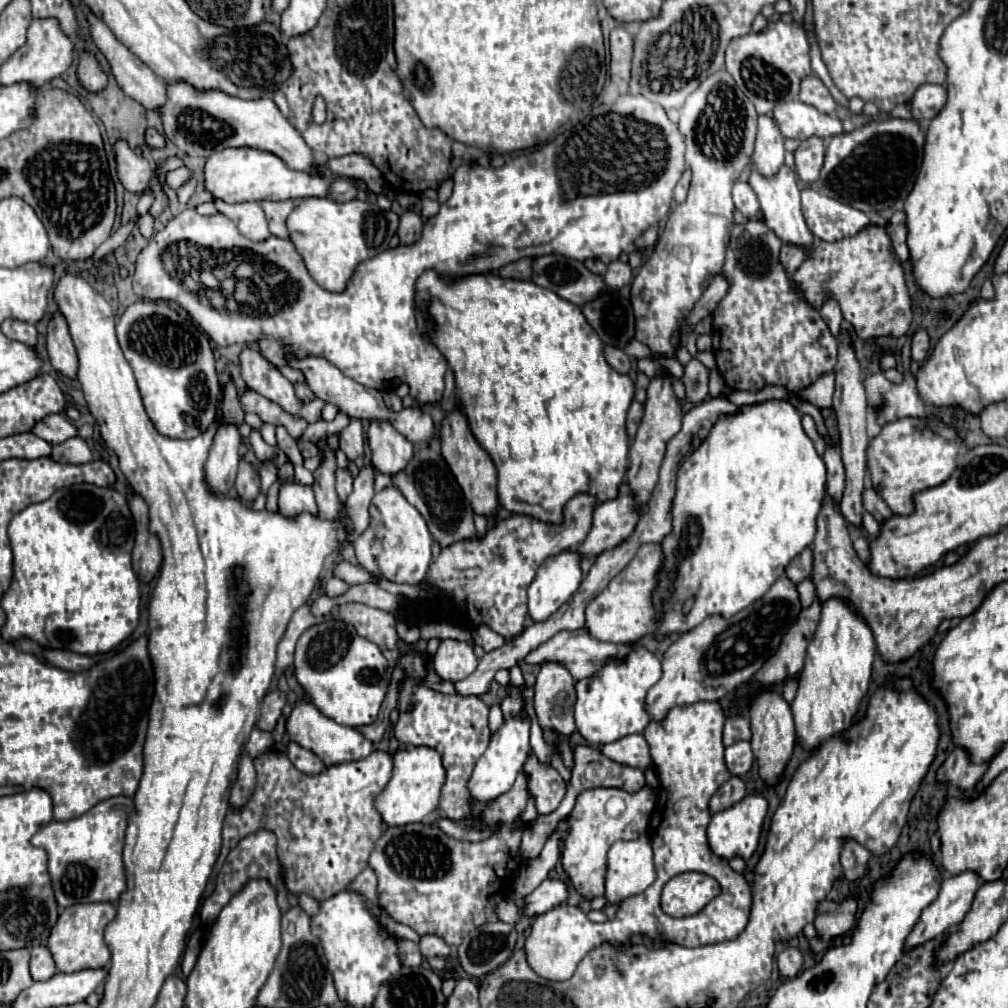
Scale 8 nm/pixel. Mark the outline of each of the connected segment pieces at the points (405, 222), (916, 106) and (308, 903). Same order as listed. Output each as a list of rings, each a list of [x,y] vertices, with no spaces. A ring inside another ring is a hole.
[[[406,211],[404,215],[400,215],[400,227],[398,227],[400,243],[402,245],[412,245],[416,239],[420,239],[422,227],[424,227],[424,221],[418,213]]]
[[[920,85],[910,101],[910,111],[916,121],[934,119],[946,103],[946,89],[942,85]]]
[[[300,893],[300,895],[298,895],[298,903],[300,903],[300,907],[302,907],[308,915],[316,915],[316,913],[318,913],[318,901],[312,899],[310,895]]]

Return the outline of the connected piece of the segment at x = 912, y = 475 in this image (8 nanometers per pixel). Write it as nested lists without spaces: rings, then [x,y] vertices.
[[[914,417],[886,423],[868,447],[868,469],[872,473],[874,489],[882,495],[884,501],[888,501],[896,515],[910,515],[914,513],[916,493],[942,485],[954,473],[962,445],[964,441],[958,431],[940,419],[934,419],[934,429],[924,419]]]

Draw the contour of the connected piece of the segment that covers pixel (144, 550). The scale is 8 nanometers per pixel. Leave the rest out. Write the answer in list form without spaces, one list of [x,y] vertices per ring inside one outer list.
[[[134,493],[128,501],[134,523],[136,523],[136,541],[132,549],[132,565],[134,571],[142,581],[152,581],[154,575],[158,573],[158,567],[162,563],[162,553],[160,553],[160,541],[156,535],[148,531],[148,505],[144,499]]]

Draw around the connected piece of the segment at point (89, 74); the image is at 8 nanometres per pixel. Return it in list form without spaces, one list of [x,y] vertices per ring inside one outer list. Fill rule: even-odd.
[[[82,53],[78,65],[78,79],[88,91],[100,91],[106,87],[106,73],[90,53]]]

